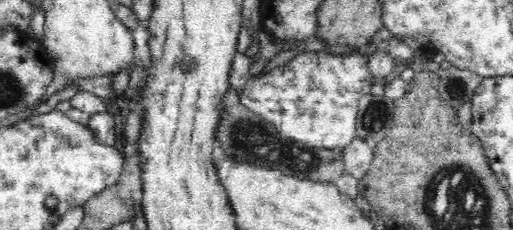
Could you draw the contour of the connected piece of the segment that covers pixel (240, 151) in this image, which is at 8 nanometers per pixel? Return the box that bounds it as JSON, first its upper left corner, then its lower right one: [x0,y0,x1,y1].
[217,86,345,181]

